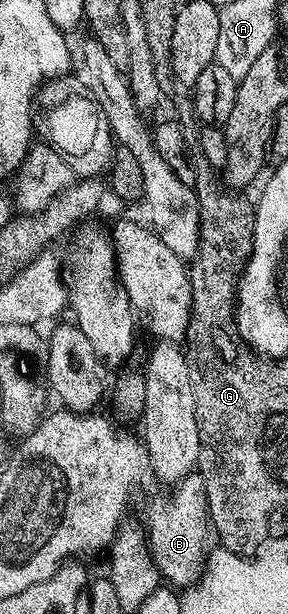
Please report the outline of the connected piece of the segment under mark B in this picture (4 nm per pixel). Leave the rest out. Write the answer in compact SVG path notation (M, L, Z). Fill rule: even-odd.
M198 474L184 476L174 485L171 496L163 496L151 504L147 512L147 524L145 531L151 545L151 557L159 567L160 577L168 585L179 590L187 590L194 586L204 574L207 563L209 545L207 546L207 532L209 536L209 517L207 515L207 495L203 489L203 478Z

